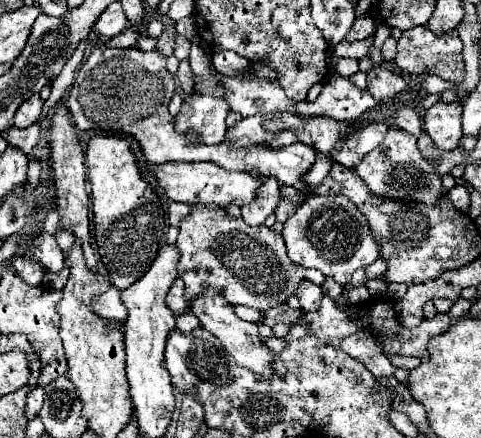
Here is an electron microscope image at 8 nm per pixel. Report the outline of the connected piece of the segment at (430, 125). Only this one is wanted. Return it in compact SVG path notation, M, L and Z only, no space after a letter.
M436 103L432 105L422 123L424 131L432 137L436 147L452 151L462 139L462 105L456 103Z

